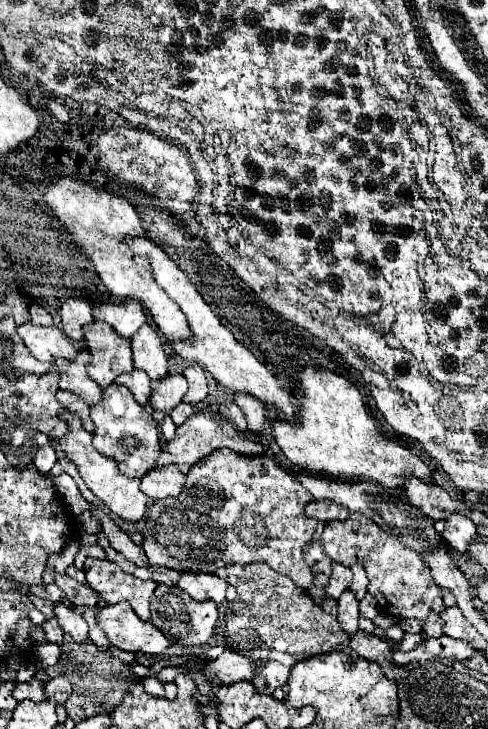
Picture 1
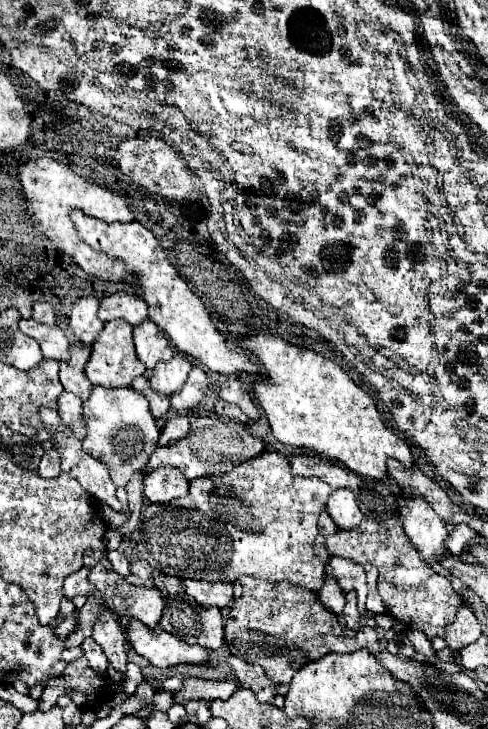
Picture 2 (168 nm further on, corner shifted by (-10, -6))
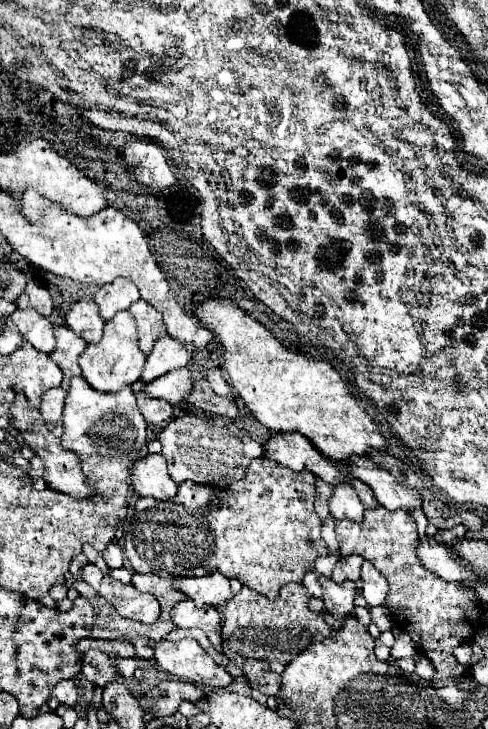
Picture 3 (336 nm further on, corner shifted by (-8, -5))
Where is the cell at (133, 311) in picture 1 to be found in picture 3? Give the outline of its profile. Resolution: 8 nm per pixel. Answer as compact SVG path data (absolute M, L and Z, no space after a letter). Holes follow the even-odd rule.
M122 277L100 287L94 295L94 301L100 307L100 315L106 321L112 319L118 311L126 311L138 299L140 299L138 287L132 281L122 279Z

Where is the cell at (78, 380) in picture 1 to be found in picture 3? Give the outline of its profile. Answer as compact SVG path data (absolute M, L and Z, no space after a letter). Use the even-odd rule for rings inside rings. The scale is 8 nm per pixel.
M54 325L54 337L56 337L56 347L50 353L50 357L58 363L58 367L64 373L62 389L68 389L70 379L82 375L78 367L78 357L84 353L86 343L76 333L72 333L66 325Z

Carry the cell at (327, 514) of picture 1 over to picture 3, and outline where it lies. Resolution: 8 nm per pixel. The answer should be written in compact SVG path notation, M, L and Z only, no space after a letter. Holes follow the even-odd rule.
M340 483L334 489L334 495L330 497L330 513L334 519L348 519L354 523L362 521L364 507L350 483Z

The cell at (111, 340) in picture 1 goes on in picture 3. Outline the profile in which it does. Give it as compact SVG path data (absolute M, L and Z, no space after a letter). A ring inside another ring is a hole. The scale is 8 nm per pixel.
M120 311L104 325L104 337L88 345L86 351L80 355L80 367L82 377L90 383L96 391L118 391L126 385L132 385L140 379L142 369L146 363L146 355L138 347L138 333L136 333L136 321L132 319L130 311Z

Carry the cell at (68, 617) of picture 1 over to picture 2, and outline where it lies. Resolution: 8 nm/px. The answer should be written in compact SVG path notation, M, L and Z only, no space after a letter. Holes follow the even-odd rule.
M84 638L84 642L80 644L80 648L84 650L84 656L88 658L90 666L94 670L98 670L100 674L106 674L108 662L106 662L106 656L104 656L102 648L98 648L98 644L94 644L94 638Z

